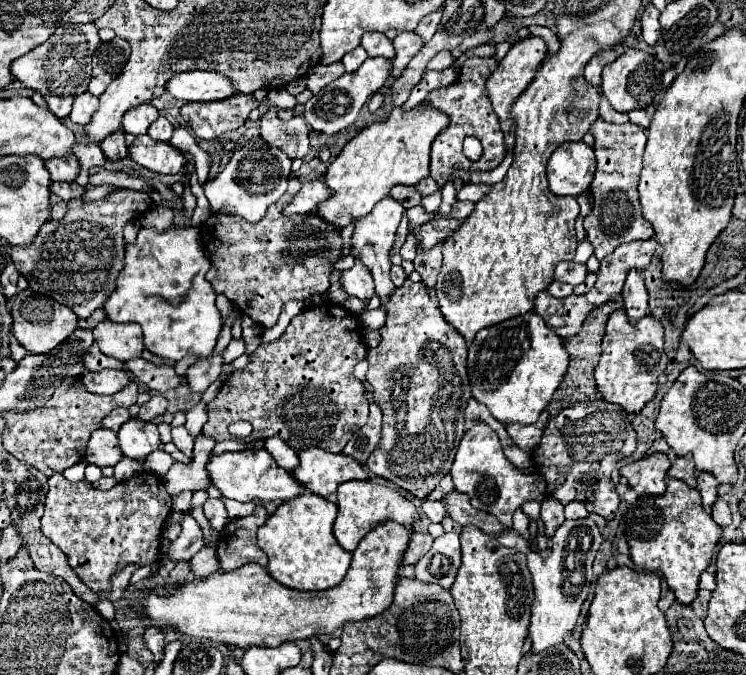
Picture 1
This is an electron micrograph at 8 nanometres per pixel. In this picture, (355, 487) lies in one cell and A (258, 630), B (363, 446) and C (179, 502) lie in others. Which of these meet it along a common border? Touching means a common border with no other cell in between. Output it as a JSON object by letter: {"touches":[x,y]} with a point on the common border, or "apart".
{"A":{"touches":[380,525]},"B":"apart","C":"apart"}

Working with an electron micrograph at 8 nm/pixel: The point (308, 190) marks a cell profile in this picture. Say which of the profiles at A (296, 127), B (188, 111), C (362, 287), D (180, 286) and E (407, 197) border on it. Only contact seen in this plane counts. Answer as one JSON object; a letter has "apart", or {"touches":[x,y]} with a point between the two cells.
{"A":"apart","B":"apart","C":"apart","D":"apart","E":"apart"}

